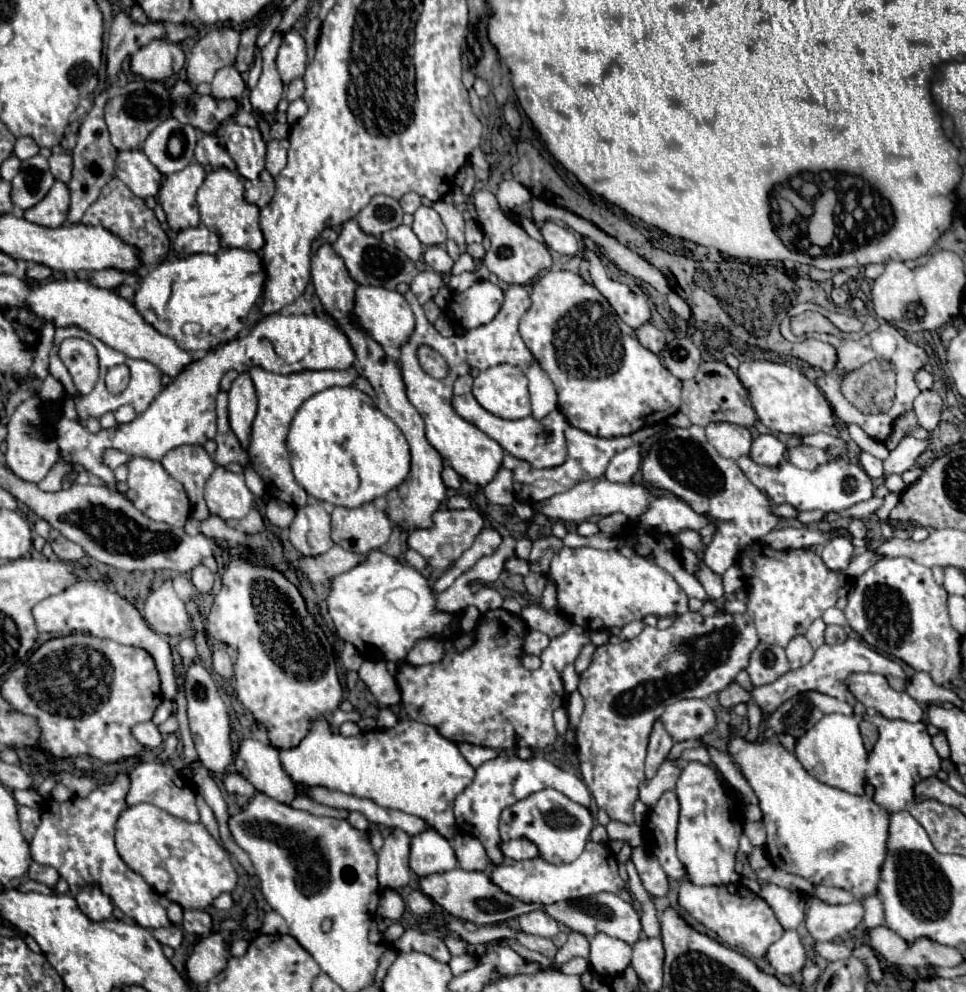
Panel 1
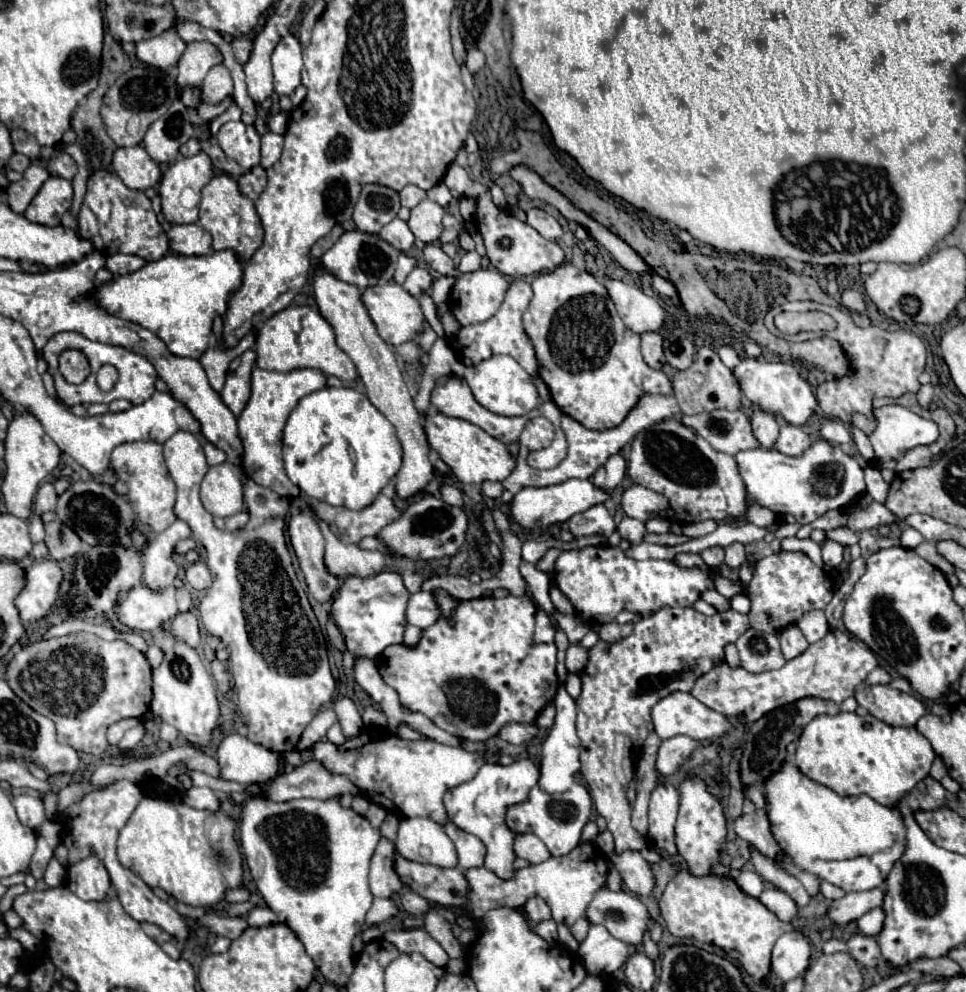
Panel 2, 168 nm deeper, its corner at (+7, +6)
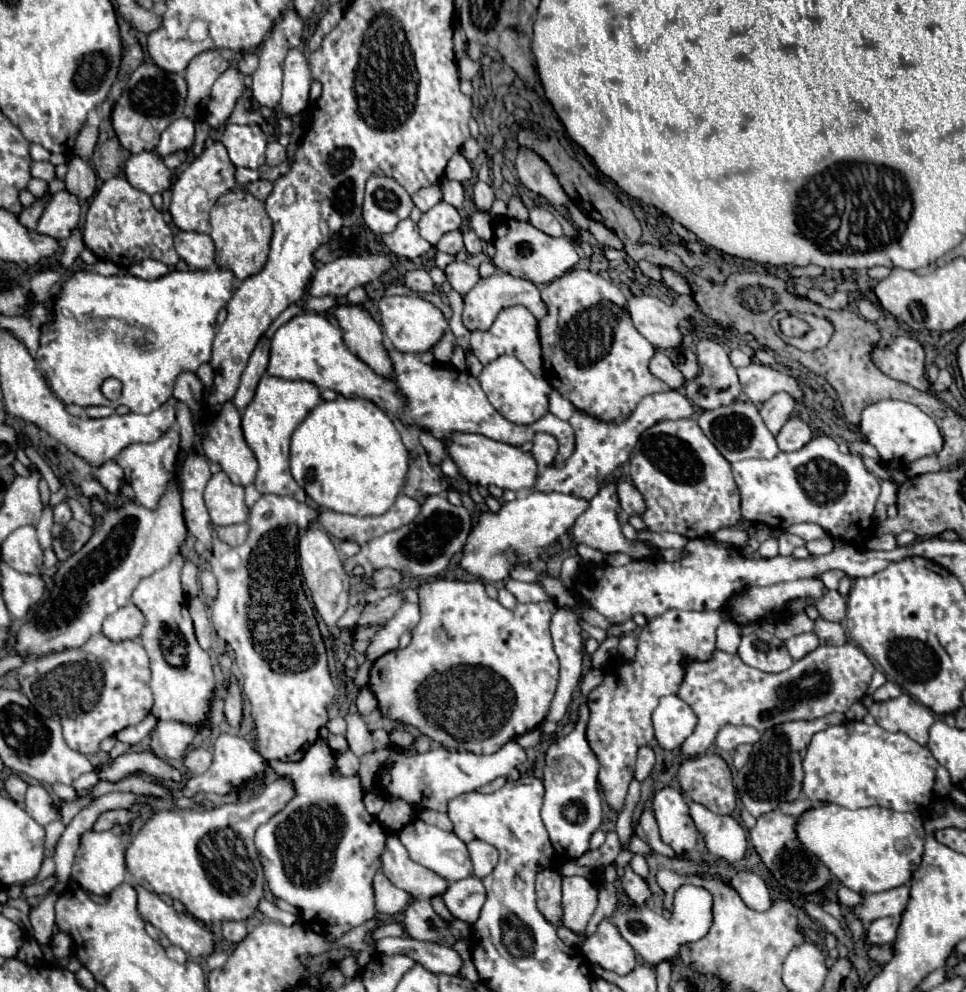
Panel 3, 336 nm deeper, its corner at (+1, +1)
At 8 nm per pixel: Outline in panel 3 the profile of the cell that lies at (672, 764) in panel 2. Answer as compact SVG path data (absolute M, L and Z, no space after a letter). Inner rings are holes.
M847 642L843 646L819 646L813 652L809 652L807 656L803 656L801 660L793 662L793 666L787 672L777 672L777 674L759 672L757 668L747 668L747 664L743 664L735 654L727 654L723 650L715 650L711 660L685 658L683 668L685 668L685 676L679 686L677 696L685 704L689 704L697 716L695 732L681 746L685 756L705 754L709 750L709 746L715 742L717 732L725 724L745 724L759 732L765 732L767 728L773 728L777 724L791 722L791 720L815 720L815 718L827 716L831 712L845 714L853 702L859 702L867 694L871 676L875 672L875 666L865 656L865 652L851 642Z

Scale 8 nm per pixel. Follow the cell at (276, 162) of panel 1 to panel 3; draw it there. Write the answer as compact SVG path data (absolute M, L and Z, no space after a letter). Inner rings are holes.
M269 142L267 144L267 164L269 166L279 166L285 160L285 148L279 142Z

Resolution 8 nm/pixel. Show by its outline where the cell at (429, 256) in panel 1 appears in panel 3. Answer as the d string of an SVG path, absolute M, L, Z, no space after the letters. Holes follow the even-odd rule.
M455 260L453 264L449 264L445 268L445 274L447 274L447 280L449 284L459 292L459 294L467 294L479 280L479 270L467 262L461 262L461 260Z

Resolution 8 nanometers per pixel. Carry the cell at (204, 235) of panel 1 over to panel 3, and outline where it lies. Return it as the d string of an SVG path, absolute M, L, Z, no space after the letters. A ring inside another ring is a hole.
M179 232L175 236L175 250L193 270L209 270L215 264L215 246L207 234Z

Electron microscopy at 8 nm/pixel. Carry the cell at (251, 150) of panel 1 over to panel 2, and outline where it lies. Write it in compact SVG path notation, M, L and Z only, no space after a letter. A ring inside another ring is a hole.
M229 121L221 125L217 143L225 155L235 159L243 169L251 169L260 163L261 136L253 125L245 125L243 121Z

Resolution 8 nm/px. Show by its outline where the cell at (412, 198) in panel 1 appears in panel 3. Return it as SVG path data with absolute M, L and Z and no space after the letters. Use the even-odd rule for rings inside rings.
M433 184L433 186L421 188L421 190L417 190L411 198L413 198L415 206L417 206L421 212L427 212L427 210L431 210L437 202L441 202L441 200L443 200L441 184Z

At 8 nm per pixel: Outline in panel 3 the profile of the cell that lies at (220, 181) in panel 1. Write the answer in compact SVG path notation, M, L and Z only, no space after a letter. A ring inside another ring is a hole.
M235 188L223 194L211 210L211 234L215 242L215 262L235 274L237 280L245 280L263 270L269 254L269 242L273 236L271 218L265 212L265 204L243 188Z

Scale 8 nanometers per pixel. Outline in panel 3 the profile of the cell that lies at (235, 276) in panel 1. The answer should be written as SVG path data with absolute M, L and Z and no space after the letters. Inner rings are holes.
M173 270L161 280L143 280L137 276L101 276L95 272L75 272L57 292L53 318L41 326L37 362L41 364L51 390L65 402L77 406L113 406L125 404L131 412L149 414L165 404L181 372L195 372L211 358L217 312L229 302L233 292L231 274L217 272L179 272ZM105 378L117 378L123 384L121 398L111 402L101 394Z

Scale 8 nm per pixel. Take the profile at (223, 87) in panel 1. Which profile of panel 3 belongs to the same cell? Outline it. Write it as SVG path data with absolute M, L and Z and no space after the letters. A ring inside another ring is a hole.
M227 68L217 82L213 84L213 92L211 92L211 102L207 106L209 116L207 116L207 124L211 128L223 128L235 108L235 102L241 98L243 94L243 76L235 70L235 68Z

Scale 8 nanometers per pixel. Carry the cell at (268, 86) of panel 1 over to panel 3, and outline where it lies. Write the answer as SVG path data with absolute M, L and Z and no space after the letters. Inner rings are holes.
M289 10L261 44L259 68L253 74L253 96L261 106L277 108L281 98L283 60L291 48L301 46L301 34L303 20L295 10Z

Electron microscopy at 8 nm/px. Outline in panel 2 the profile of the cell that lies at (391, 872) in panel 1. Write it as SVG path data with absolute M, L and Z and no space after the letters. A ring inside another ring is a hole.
M381 837L369 871L369 887L375 897L391 897L403 889L403 883L393 867L395 863L395 843L387 837Z

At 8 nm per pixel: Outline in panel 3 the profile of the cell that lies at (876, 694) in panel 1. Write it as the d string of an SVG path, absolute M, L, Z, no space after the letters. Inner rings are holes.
M901 694L899 698L885 702L875 702L869 708L869 714L887 732L903 732L923 746L927 746L929 728L935 722L933 712L927 706L915 702L909 694Z

